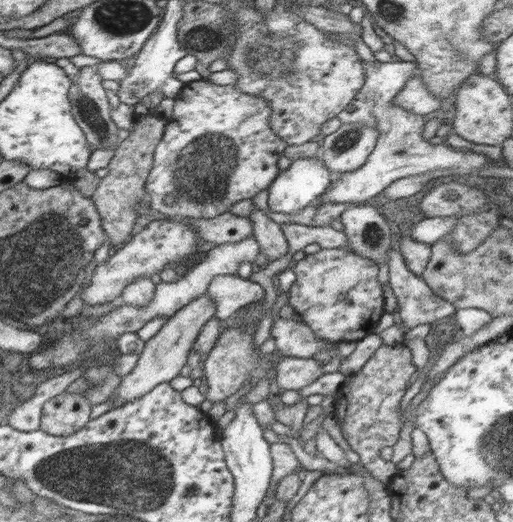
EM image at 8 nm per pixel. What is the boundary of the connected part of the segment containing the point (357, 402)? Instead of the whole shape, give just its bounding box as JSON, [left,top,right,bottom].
[332,344,416,487]

